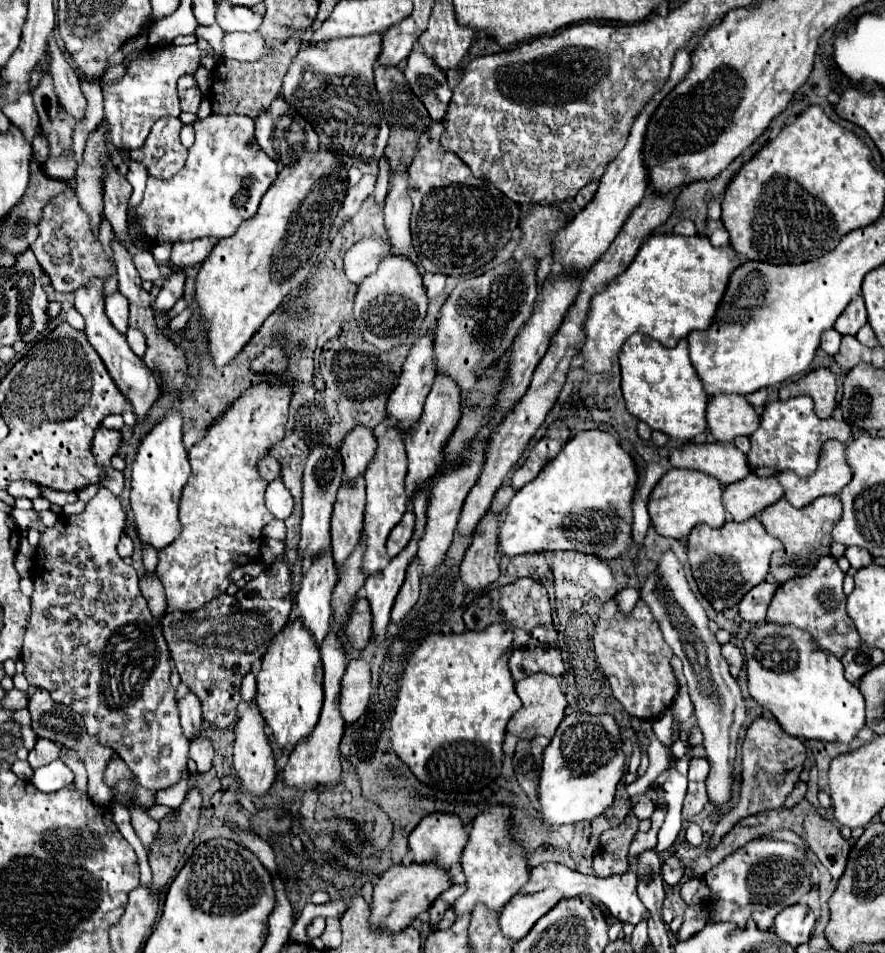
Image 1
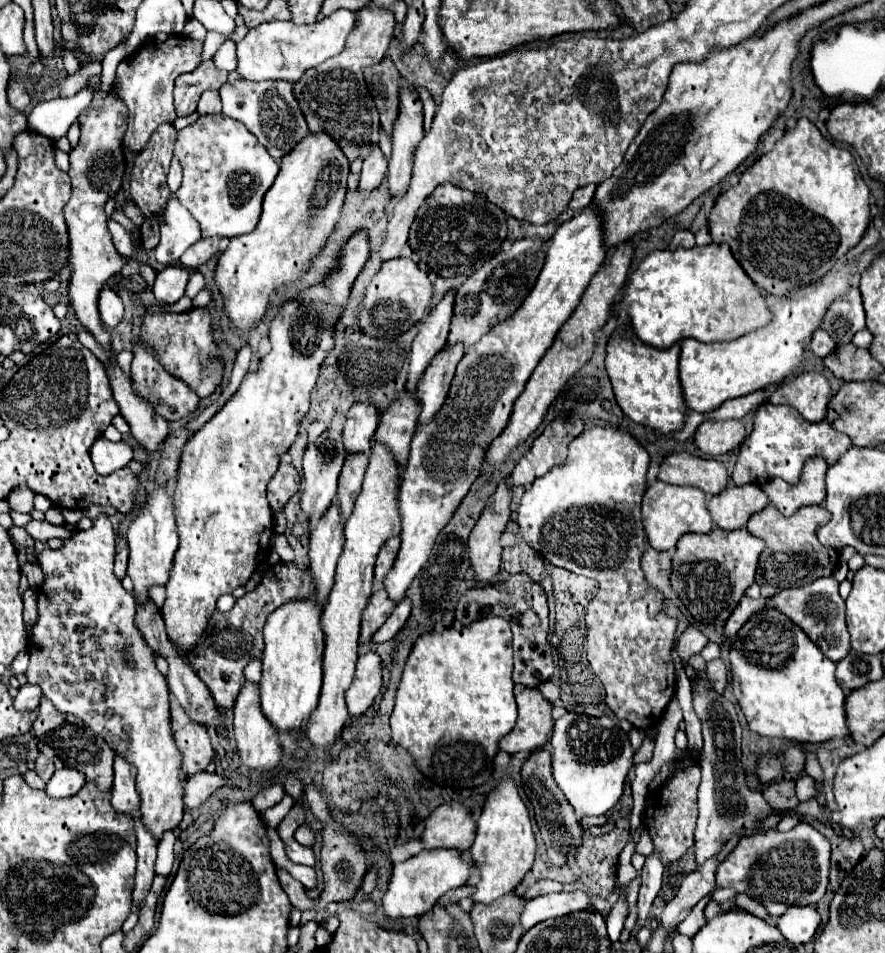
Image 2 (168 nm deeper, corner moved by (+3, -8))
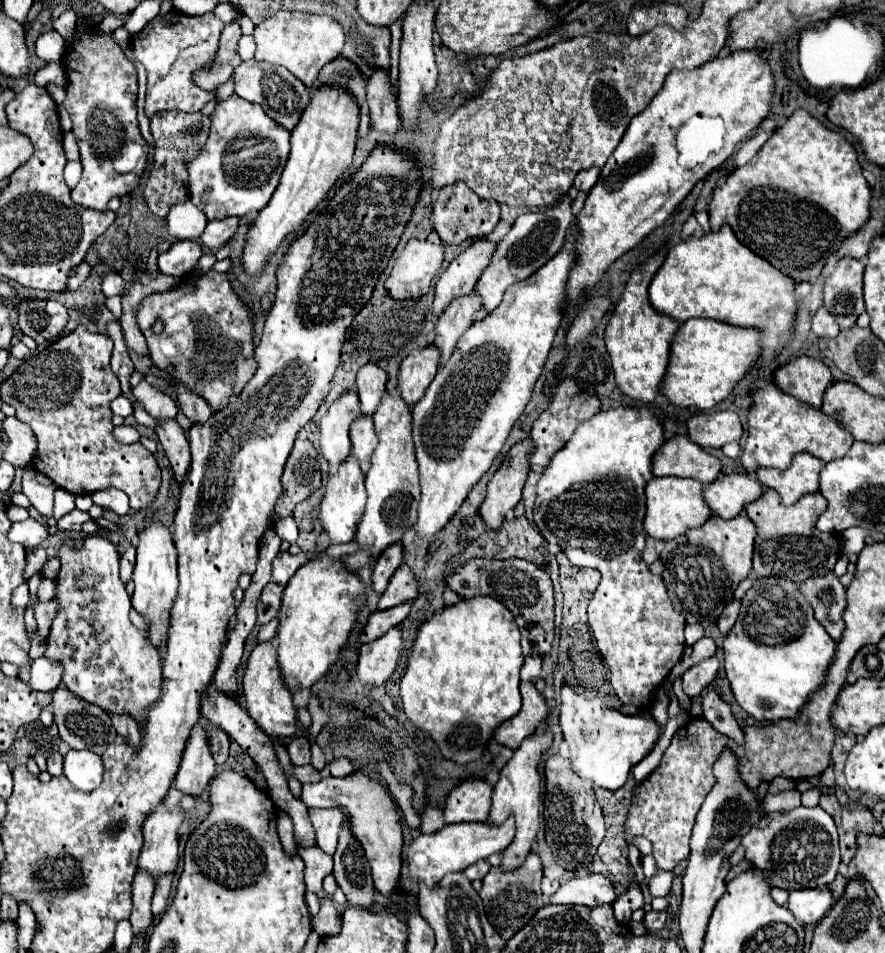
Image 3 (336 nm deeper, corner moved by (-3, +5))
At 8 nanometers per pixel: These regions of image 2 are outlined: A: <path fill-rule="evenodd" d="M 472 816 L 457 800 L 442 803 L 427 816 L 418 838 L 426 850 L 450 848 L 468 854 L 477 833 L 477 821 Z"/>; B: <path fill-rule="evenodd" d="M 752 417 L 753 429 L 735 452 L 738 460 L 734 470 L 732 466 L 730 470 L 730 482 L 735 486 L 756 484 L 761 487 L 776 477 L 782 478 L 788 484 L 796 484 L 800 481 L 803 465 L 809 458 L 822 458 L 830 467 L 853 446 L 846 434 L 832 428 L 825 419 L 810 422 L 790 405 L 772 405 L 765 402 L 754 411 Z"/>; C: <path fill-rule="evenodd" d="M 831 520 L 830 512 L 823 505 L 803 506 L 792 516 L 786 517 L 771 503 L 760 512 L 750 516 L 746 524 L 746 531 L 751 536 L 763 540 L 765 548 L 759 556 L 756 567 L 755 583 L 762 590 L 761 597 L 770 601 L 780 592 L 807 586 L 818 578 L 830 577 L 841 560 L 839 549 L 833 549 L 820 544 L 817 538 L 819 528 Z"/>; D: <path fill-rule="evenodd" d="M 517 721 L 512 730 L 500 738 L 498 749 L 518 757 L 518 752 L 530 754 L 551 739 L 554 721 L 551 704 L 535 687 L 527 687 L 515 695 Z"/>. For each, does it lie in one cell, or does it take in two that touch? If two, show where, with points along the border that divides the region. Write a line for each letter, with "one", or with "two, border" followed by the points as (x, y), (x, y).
A: one
B: one
C: one
D: one

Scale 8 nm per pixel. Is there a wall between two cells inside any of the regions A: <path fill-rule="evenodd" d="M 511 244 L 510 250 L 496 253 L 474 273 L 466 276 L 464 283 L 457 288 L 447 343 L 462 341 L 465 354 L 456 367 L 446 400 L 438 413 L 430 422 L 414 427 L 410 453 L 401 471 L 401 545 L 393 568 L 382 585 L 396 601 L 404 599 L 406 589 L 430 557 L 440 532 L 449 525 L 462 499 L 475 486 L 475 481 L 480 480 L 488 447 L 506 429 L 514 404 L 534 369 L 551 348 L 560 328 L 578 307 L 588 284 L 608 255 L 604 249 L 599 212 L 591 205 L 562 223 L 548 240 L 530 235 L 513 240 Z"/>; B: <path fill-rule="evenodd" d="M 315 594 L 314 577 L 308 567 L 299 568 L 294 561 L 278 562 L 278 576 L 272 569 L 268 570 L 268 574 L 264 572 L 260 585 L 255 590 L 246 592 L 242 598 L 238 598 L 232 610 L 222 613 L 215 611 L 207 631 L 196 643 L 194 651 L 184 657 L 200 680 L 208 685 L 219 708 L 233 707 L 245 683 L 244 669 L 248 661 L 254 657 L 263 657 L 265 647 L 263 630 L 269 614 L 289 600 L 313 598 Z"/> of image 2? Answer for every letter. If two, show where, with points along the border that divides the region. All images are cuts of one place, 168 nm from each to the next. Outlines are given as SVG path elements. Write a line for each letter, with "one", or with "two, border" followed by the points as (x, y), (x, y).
A: two, border (547, 240), (541, 270), (519, 306), (480, 339), (465, 347)
B: one

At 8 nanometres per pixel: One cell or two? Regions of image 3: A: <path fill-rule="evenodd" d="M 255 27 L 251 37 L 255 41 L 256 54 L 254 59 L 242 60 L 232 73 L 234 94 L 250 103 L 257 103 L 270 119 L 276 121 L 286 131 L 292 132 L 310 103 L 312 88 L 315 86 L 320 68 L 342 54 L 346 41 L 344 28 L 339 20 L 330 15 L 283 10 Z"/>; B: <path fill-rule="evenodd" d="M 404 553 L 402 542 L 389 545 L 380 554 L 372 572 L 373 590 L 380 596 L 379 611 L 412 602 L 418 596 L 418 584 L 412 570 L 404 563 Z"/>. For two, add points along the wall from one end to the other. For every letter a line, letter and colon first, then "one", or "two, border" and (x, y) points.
A: two, border (254, 59), (285, 66), (311, 89)
B: two, border (403, 561), (395, 569), (383, 592), (379, 595)

